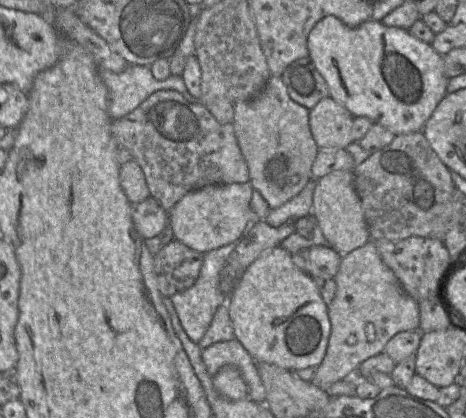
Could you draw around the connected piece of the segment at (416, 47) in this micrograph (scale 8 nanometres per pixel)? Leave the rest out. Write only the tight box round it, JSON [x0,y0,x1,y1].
[307,15,448,135]

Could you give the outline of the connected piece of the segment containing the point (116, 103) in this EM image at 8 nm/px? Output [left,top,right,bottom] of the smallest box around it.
[99,64,201,119]

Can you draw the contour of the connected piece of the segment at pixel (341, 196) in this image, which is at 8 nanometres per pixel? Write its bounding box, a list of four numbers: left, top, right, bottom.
[312,170,370,255]

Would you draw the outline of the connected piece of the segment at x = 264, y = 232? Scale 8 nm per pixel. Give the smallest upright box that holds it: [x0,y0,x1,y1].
[218,220,296,299]

